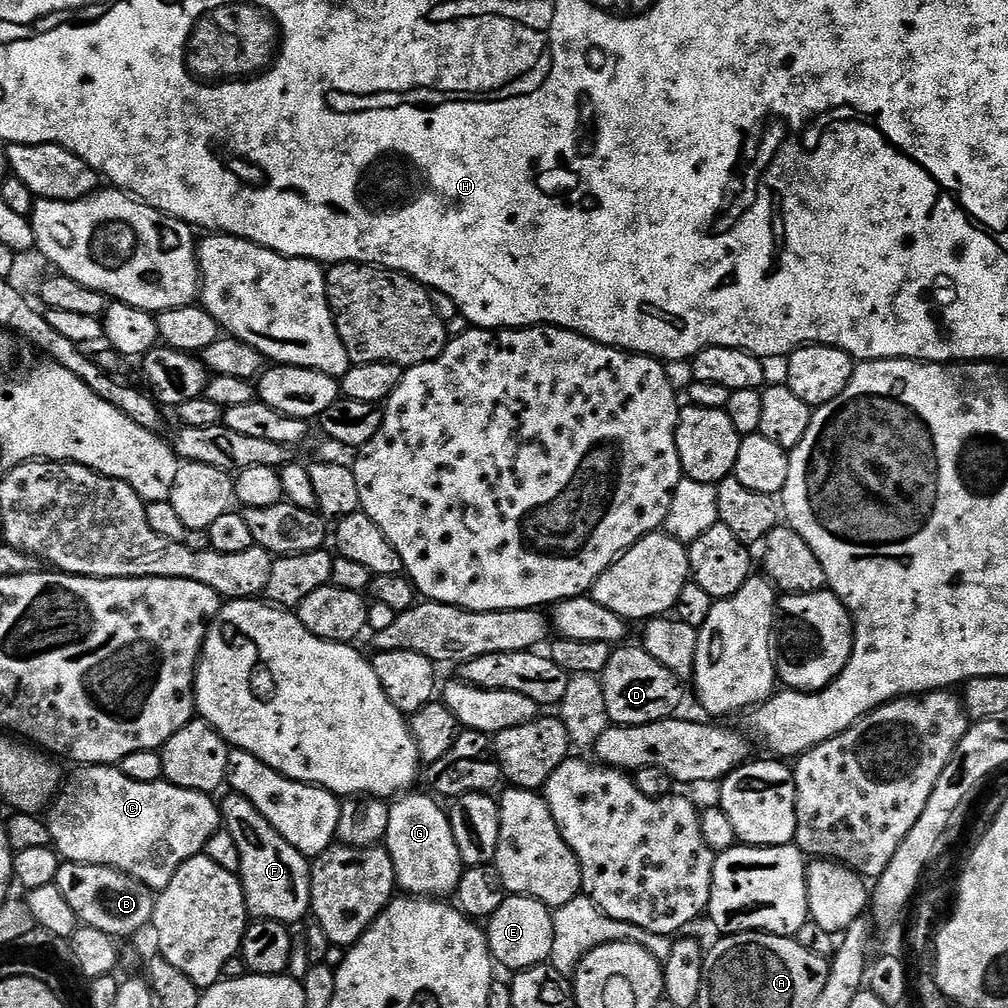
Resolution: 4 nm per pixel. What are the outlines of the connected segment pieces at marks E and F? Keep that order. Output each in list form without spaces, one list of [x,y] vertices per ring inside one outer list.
[[[505,895],[502,906],[494,910],[494,914],[486,921],[488,945],[492,951],[493,961],[504,968],[509,968],[509,973],[521,972],[523,968],[533,968],[539,964],[549,963],[554,950],[554,922],[552,921],[553,909],[543,904],[541,900],[535,900],[529,896]]]
[[[228,794],[223,801],[219,801],[220,819],[222,821],[223,831],[229,832],[234,837],[234,842],[238,842],[238,858],[240,859],[240,885],[244,888],[244,901],[248,907],[248,915],[252,920],[273,920],[279,924],[295,926],[305,915],[309,915],[312,906],[312,870],[310,867],[309,857],[303,856],[246,798],[235,794]]]

